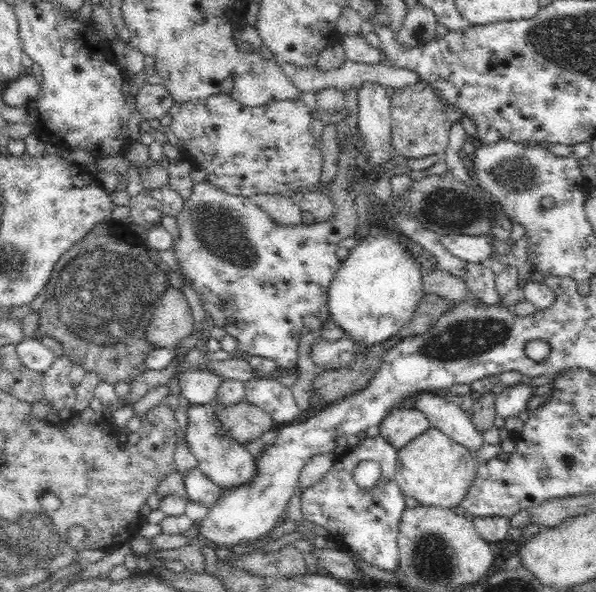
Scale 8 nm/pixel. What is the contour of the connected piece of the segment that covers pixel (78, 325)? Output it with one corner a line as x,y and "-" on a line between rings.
115,221
100,223
56,261
54,270
51,272
51,277
45,286
46,300
39,310
39,327
36,332
39,335
49,336
60,342
63,346
64,356
70,358
70,361
74,365
81,366
84,371
95,373
100,381
109,382
113,385
117,382
132,382
136,376
140,376
140,374
143,374
147,370
147,364
145,364
147,360
146,354
155,346
144,339
144,334
146,333
148,322
152,318
153,304
160,298
160,295
167,289
169,284
168,277
165,276
165,273
158,269
155,262
150,259
146,244
139,239
139,236
131,230
129,225

